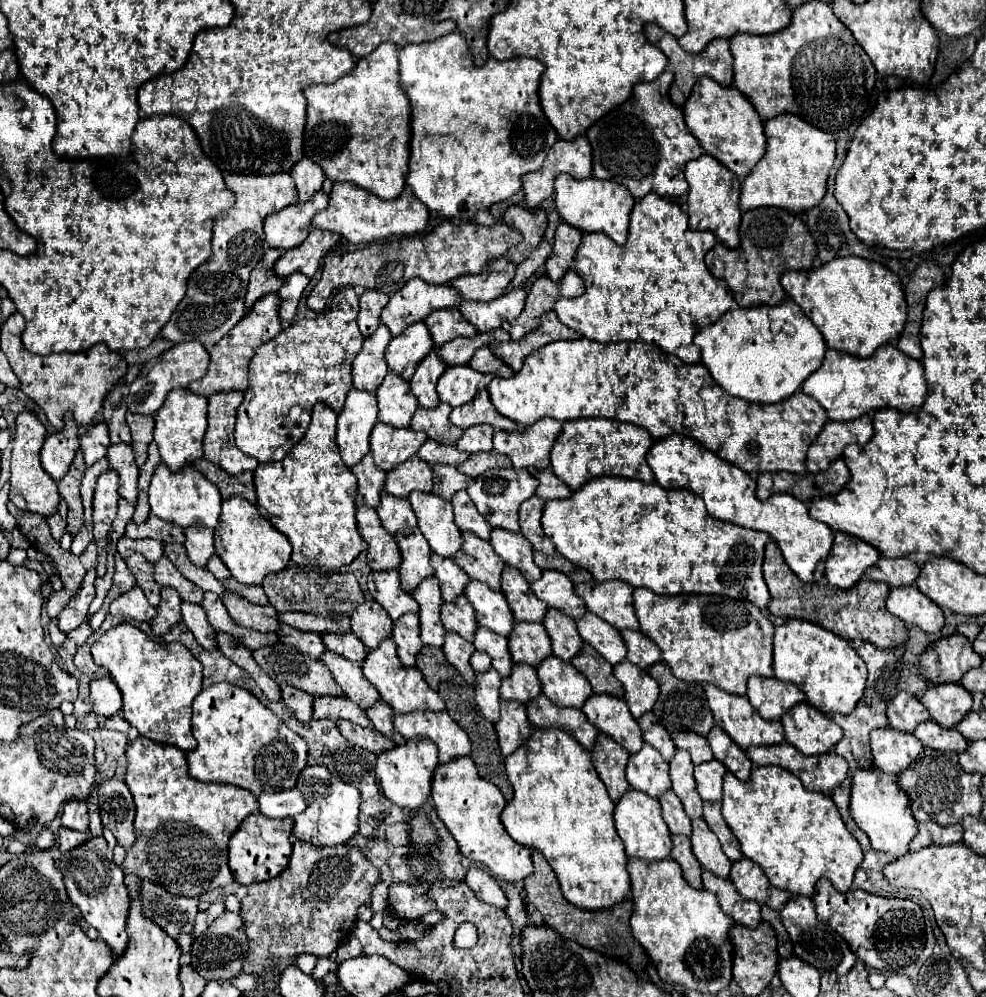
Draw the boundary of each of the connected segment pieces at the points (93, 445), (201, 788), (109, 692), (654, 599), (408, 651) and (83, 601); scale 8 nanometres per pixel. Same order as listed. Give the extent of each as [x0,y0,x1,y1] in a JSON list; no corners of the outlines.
[[80,421,110,465],[120,735,258,897],[90,679,122,717],[634,589,774,695],[392,613,422,667],[58,569,96,633]]

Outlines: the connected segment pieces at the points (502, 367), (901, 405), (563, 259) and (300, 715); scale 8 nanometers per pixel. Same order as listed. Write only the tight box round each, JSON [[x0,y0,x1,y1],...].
[[468,347,514,377],[802,345,928,421],[546,223,582,281],[280,685,314,725]]

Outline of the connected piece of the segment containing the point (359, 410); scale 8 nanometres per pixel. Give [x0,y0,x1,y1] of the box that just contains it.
[336,389,378,467]

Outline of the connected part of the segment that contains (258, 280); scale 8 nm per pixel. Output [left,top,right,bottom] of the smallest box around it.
[246,249,284,307]

